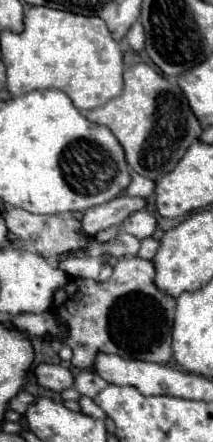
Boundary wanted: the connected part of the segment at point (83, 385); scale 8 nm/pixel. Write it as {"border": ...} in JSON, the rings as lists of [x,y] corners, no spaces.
{"border":[[[86,369],[86,371],[76,373],[74,387],[78,389],[80,395],[94,397],[98,391],[102,391],[104,387],[108,387],[108,381],[104,381],[104,379],[102,379],[94,369]]]}

